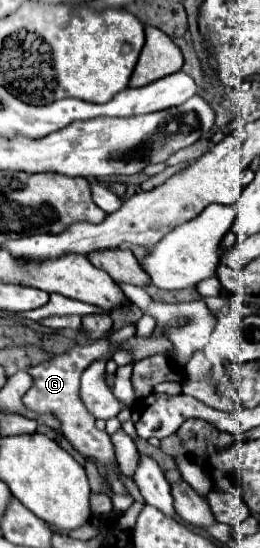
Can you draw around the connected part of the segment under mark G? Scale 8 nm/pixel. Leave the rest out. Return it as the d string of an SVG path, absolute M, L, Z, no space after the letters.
M99 339L91 345L75 345L73 349L61 353L61 355L55 355L51 357L49 361L45 363L39 363L35 367L29 369L29 375L33 377L33 385L31 389L25 393L23 401L25 405L31 409L31 411L37 411L37 413L55 413L61 423L63 423L63 435L65 439L73 445L75 451L83 453L83 457L91 457L95 461L101 461L107 471L109 471L109 483L113 487L115 493L127 493L127 489L123 487L123 483L117 479L117 475L113 473L111 469L111 461L115 459L115 453L113 453L113 445L111 445L111 439L107 433L95 433L95 417L91 417L91 413L87 411L87 407L83 405L81 397L79 397L79 379L81 379L81 373L93 363L93 361L99 361L99 359L111 359L115 355L117 349L113 349L111 341L109 339Z

